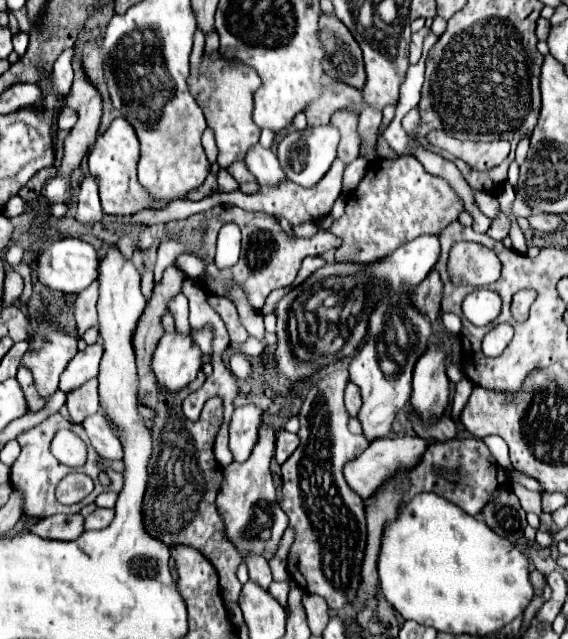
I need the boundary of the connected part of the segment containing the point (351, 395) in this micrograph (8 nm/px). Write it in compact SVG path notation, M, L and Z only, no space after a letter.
M348 384L348 388L346 388L346 410L348 410L348 414L352 416L352 418L356 418L358 416L358 412L360 412L360 406L362 406L362 398L360 398L360 390L356 388L356 384Z

